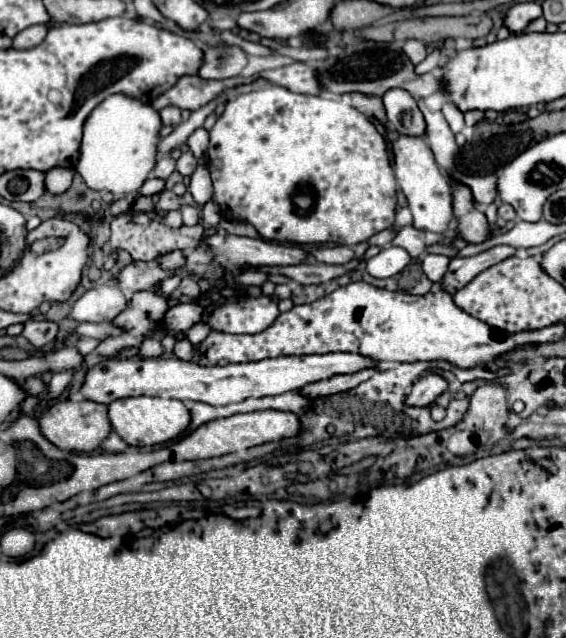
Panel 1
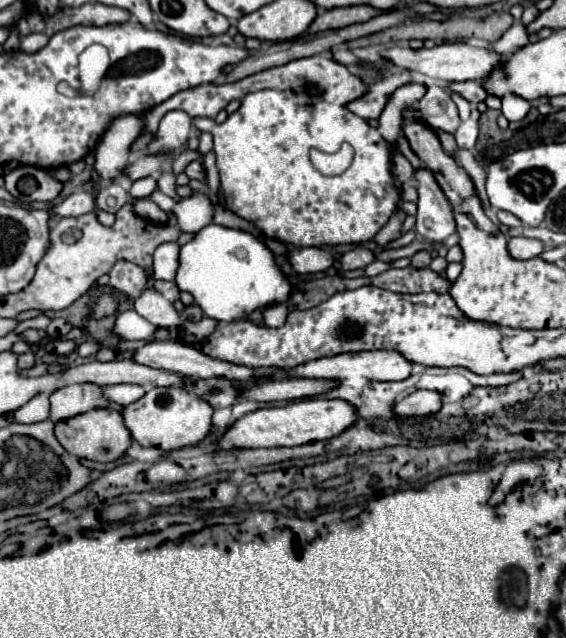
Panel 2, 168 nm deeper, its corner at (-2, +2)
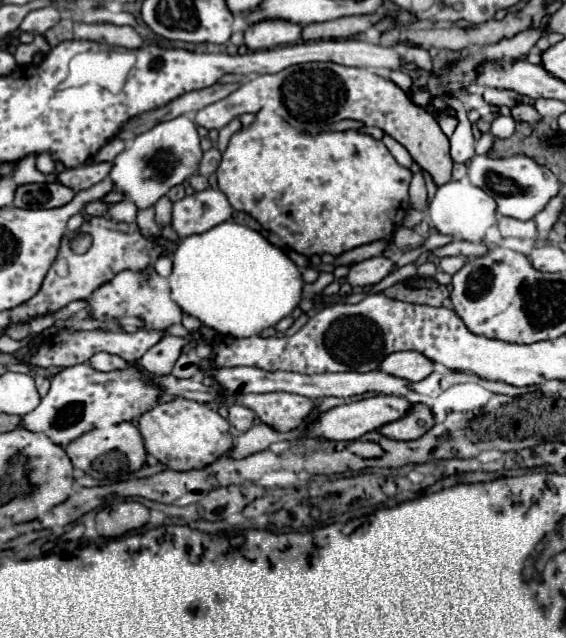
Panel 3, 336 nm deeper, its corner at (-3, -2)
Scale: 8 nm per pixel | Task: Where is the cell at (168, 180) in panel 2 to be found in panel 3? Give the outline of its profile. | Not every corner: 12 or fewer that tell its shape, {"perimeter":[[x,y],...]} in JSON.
{"perimeter":[[166,195],[154,205],[156,223],[170,223],[172,201]]}

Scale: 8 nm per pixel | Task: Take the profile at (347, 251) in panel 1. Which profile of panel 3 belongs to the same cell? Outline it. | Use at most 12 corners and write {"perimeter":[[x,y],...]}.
{"perimeter":[[370,257],[350,267],[346,281],[366,287],[394,269],[386,257]]}

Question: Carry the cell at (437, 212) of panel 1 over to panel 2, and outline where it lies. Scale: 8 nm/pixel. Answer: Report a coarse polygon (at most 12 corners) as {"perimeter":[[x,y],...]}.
{"perimeter":[[427,169],[415,171],[417,233],[443,243],[453,209]]}

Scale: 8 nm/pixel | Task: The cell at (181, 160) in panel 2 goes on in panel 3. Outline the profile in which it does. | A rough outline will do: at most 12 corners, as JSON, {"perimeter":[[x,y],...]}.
{"perimeter":[[216,147],[202,155],[198,173],[212,175],[220,163],[220,153]]}

